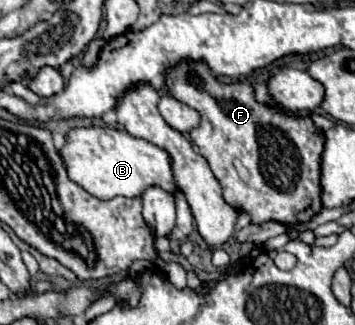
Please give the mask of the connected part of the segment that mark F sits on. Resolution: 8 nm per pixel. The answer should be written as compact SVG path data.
M178 63L168 71L166 91L200 113L200 125L190 131L194 151L200 153L222 185L224 201L248 213L252 223L306 223L322 209L318 163L324 133L310 117L292 119L254 99L248 83L218 83L204 63Z

